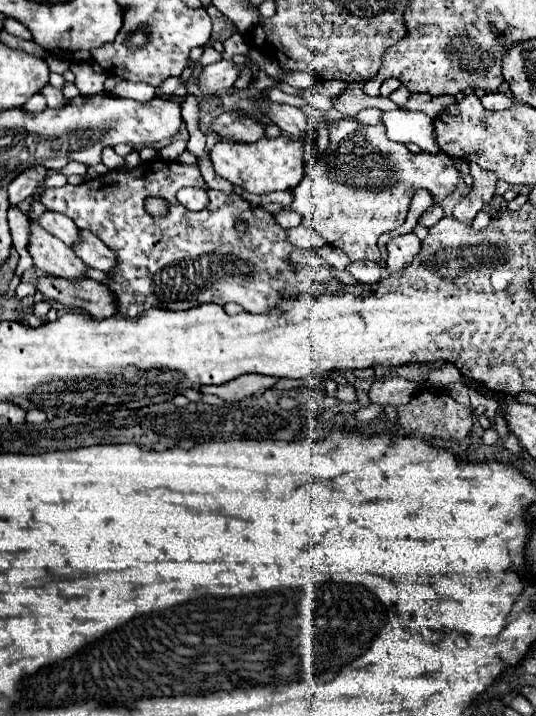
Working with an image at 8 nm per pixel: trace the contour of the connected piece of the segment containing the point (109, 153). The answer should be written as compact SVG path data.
M104 148L102 150L102 164L108 168L108 170L112 170L112 168L120 168L122 166L122 156L118 156L116 152L114 152L114 148Z

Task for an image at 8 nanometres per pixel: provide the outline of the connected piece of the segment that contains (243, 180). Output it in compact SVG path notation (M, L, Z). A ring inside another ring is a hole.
M288 136L262 138L244 146L244 142L216 142L210 150L210 160L218 176L242 186L252 194L266 194L272 190L292 190L304 176L304 144Z

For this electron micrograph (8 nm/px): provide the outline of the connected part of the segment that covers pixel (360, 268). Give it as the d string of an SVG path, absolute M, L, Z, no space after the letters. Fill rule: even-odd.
M360 260L360 262L350 262L348 272L362 284L374 284L382 278L382 266L372 262L372 260Z

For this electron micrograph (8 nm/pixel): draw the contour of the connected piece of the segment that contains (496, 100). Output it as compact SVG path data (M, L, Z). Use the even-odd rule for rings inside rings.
M490 92L490 94L482 96L482 104L488 110L504 110L504 108L510 108L514 104L514 100L504 92Z

